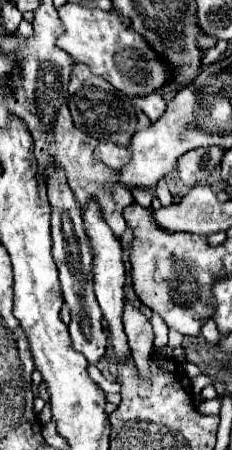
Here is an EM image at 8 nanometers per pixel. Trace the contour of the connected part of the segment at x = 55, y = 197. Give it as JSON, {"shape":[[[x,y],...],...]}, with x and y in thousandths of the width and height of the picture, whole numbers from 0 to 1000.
{"shape":[[[250,376],[216,380],[207,389],[207,442],[224,456],[224,567],[259,607],[267,660],[276,660],[276,673],[302,682],[302,700],[310,700],[310,713],[293,722],[310,767],[379,798],[379,807],[414,811],[457,780],[457,740],[440,731],[440,696],[405,656],[397,558],[362,513],[353,473],[328,460],[319,433],[284,407],[276,384]]]}

